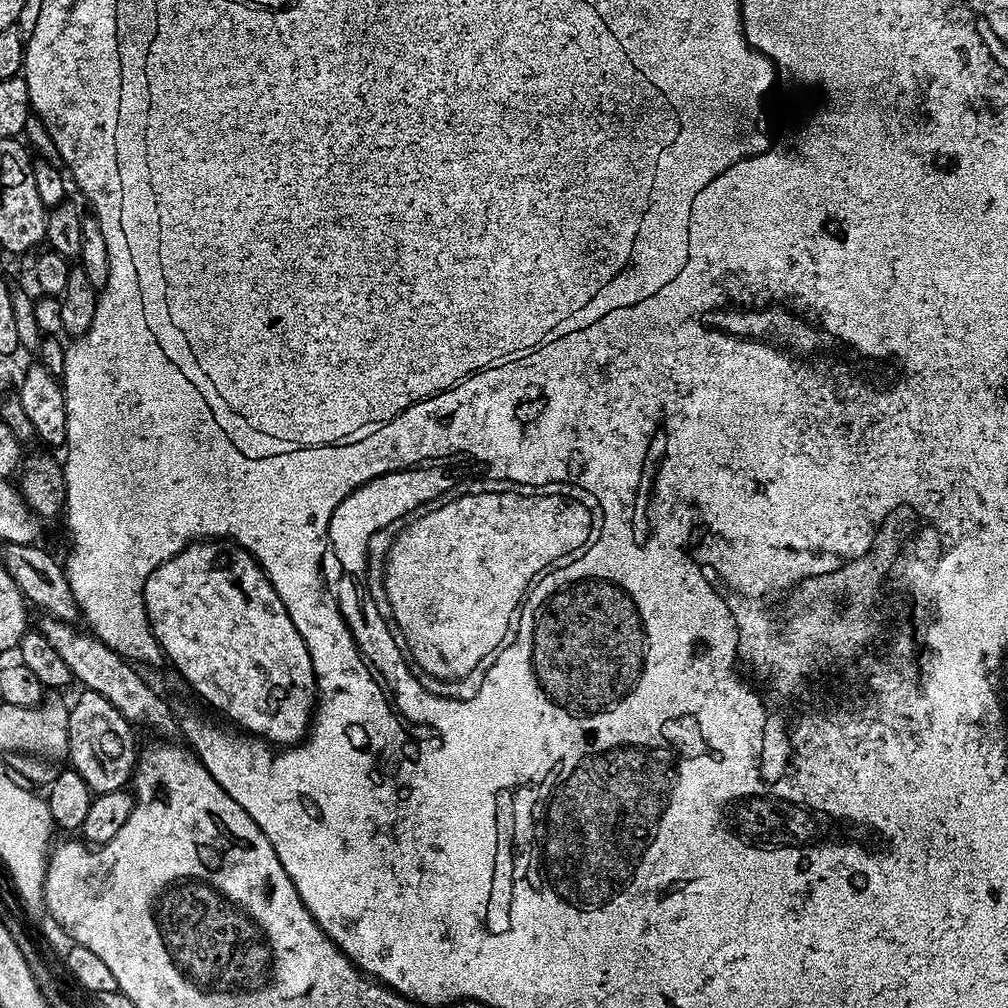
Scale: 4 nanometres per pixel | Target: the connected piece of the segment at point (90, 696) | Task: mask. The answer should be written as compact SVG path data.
M81 691L81 696L76 701L71 701L68 709L68 751L66 753L67 763L90 786L93 794L109 792L124 788L133 779L136 762L138 759L138 747L136 748L136 736L132 733L133 725L119 713L100 693Z

